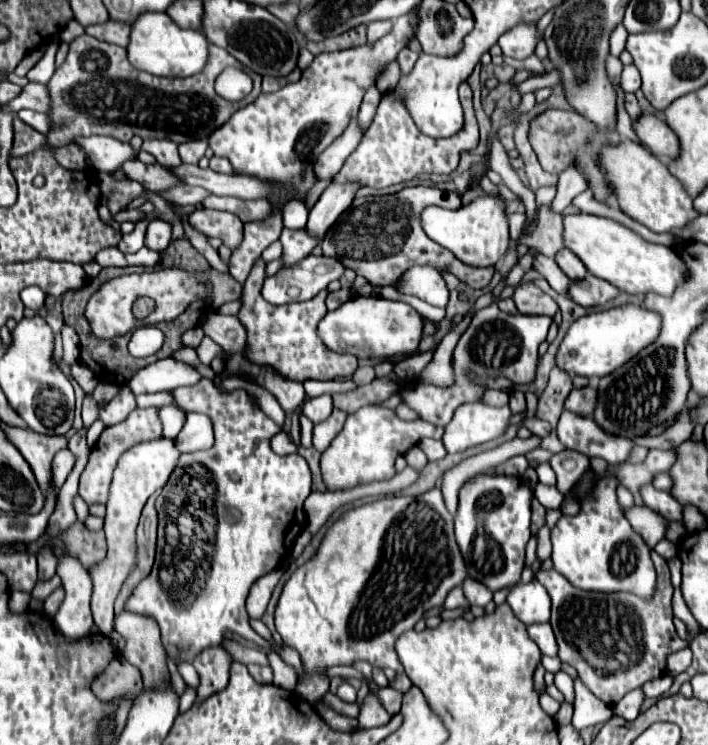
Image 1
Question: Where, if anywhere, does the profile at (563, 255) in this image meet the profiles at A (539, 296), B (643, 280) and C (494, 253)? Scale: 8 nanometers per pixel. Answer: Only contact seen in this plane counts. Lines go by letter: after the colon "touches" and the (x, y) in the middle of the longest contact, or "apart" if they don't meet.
A: apart
B: touches (578, 258)
C: apart

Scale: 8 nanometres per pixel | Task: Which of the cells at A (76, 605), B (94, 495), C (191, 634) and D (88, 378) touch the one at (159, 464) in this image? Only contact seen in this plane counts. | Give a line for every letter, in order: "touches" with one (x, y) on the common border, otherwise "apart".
A: touches (91, 598)
B: touches (120, 458)
C: touches (172, 472)
D: apart

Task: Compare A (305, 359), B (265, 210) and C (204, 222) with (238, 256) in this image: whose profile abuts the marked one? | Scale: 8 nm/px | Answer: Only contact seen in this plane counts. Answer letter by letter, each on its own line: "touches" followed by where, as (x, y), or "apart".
A: touches (250, 270)
B: touches (263, 219)
C: touches (241, 239)

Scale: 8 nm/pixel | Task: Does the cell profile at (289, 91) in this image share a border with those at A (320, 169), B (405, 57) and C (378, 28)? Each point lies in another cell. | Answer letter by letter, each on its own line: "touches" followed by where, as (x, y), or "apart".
A: touches (338, 136)
B: touches (398, 53)
C: touches (384, 36)

